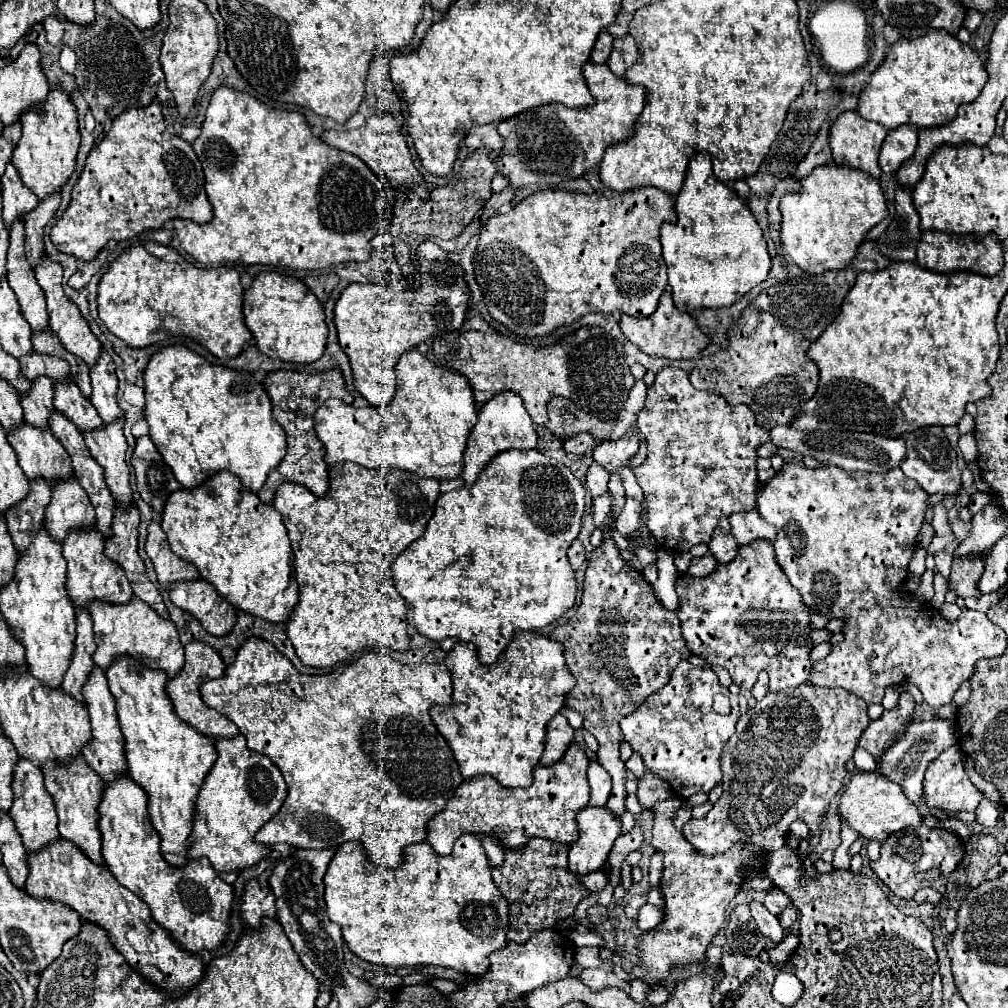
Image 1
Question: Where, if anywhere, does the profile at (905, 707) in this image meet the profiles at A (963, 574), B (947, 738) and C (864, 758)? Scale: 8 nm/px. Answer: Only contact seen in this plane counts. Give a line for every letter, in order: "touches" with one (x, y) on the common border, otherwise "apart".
A: apart
B: touches (894, 739)
C: touches (868, 752)

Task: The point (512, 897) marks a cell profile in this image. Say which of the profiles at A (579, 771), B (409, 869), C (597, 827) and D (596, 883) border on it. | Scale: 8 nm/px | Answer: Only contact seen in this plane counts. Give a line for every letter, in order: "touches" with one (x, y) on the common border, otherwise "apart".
A: touches (538, 838)
B: touches (506, 902)
C: touches (567, 864)
D: touches (583, 886)

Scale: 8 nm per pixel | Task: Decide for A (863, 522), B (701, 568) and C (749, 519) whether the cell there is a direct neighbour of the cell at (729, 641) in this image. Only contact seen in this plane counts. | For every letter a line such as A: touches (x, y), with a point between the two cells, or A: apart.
A: touches (789, 580)
B: touches (701, 576)
C: touches (755, 540)

